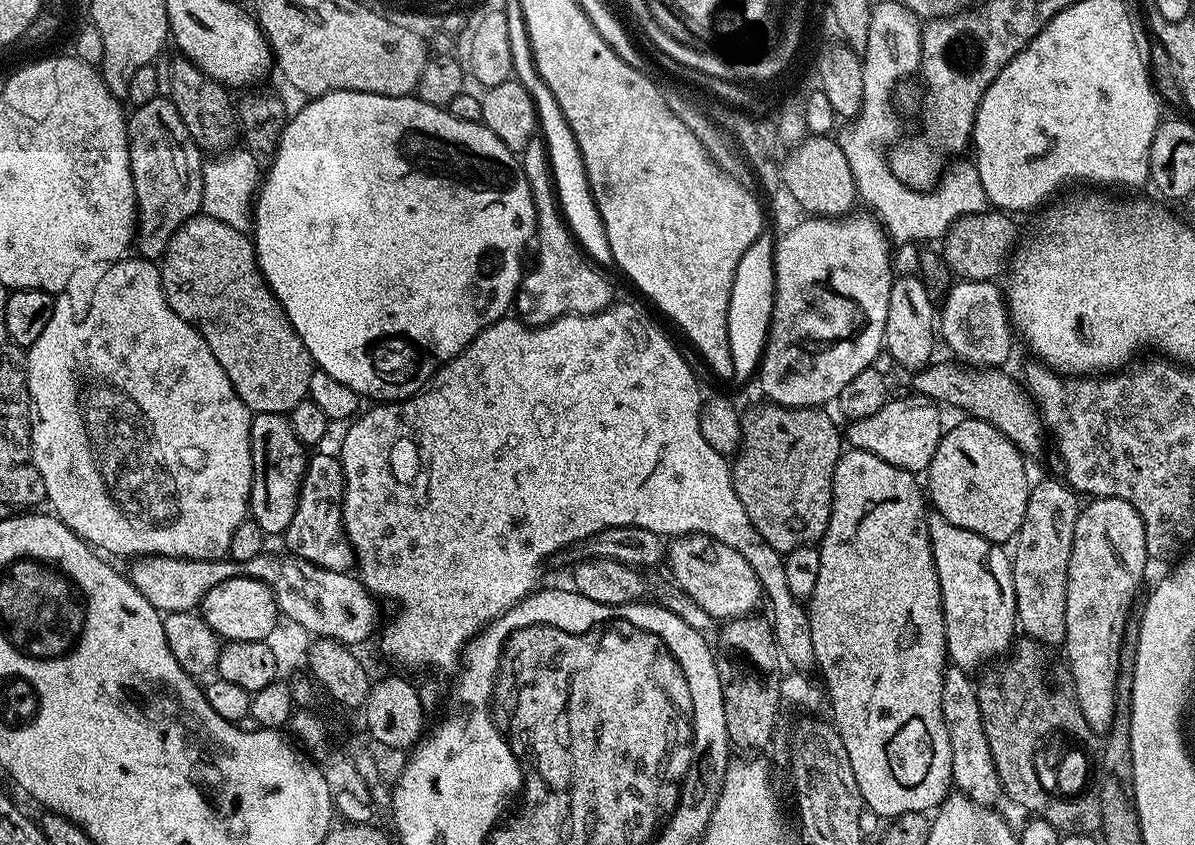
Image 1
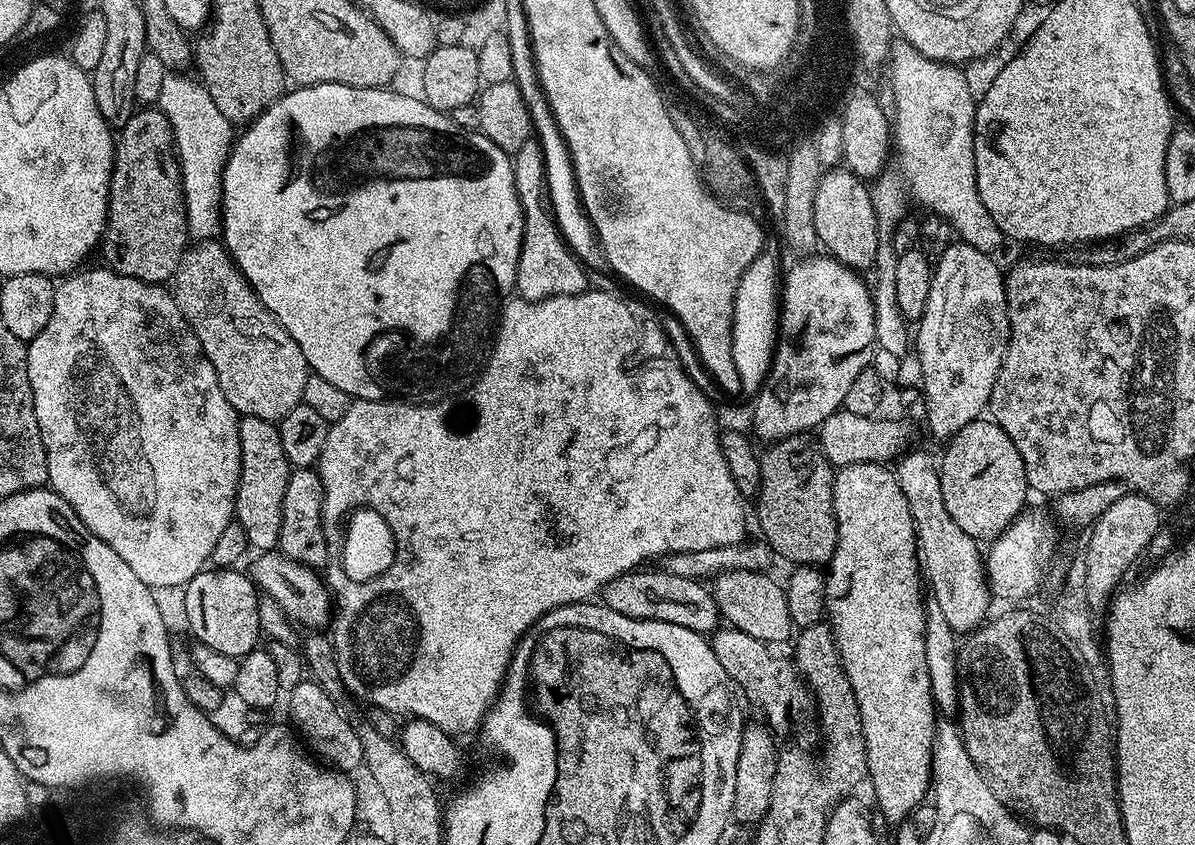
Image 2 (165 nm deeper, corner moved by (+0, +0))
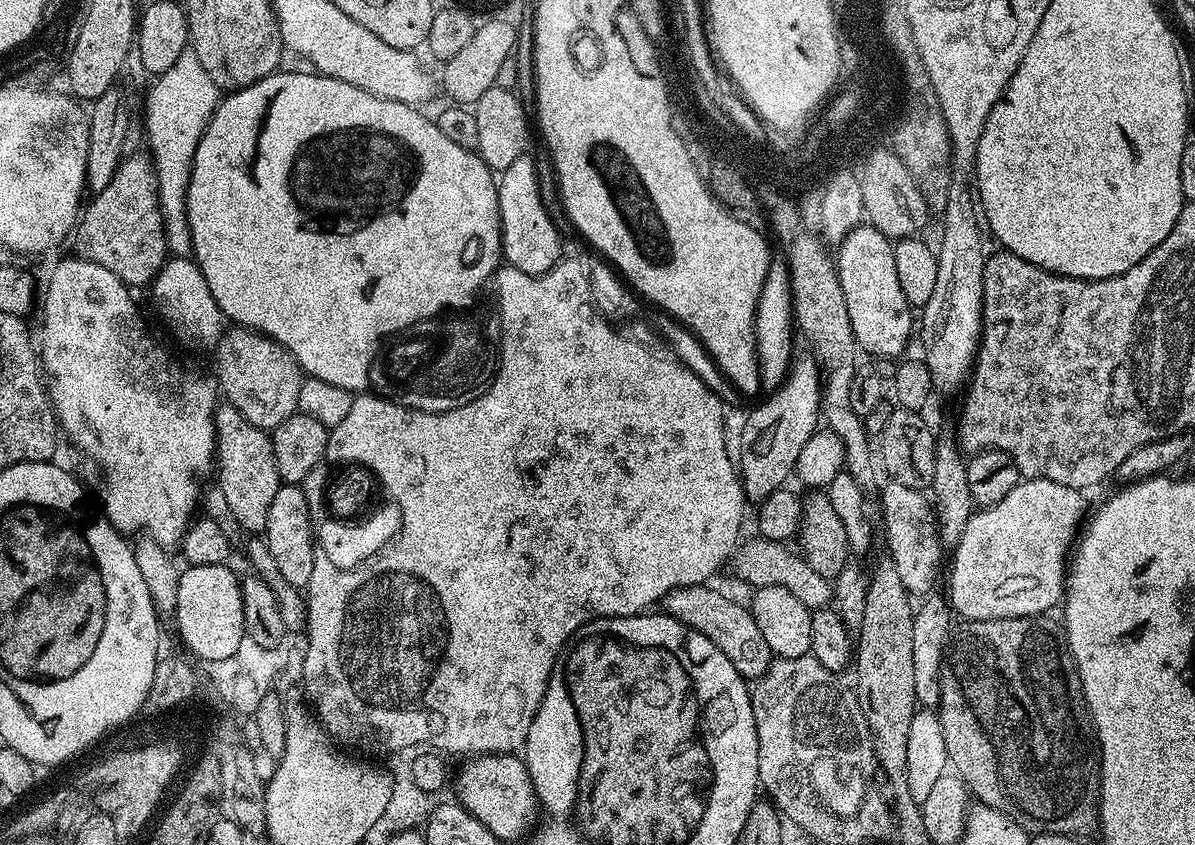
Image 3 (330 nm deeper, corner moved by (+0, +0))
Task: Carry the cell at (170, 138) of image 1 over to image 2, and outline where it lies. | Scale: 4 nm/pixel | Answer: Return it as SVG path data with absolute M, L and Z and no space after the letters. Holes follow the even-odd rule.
M141 107L118 129L112 157L108 220L102 240L108 246L102 252L103 263L113 272L126 278L138 278L147 284L164 286L180 269L180 263L190 244L188 223L184 213L184 188L180 184L180 161L176 155L172 127L159 107Z

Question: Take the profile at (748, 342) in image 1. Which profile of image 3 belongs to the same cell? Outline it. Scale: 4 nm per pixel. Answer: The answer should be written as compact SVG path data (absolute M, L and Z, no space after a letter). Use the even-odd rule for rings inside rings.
M773 255L769 259L767 280L763 284L755 316L756 357L759 358L761 387L765 391L772 392L779 388L791 369L794 358L794 355L792 356L793 320L789 264L783 255Z

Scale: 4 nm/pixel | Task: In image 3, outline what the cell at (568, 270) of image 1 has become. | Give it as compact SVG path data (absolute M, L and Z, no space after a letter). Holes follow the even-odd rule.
M525 154L514 158L510 166L498 176L496 193L500 207L500 247L502 256L511 267L531 276L541 276L560 263L560 232L540 197L540 184L536 181L536 164Z

